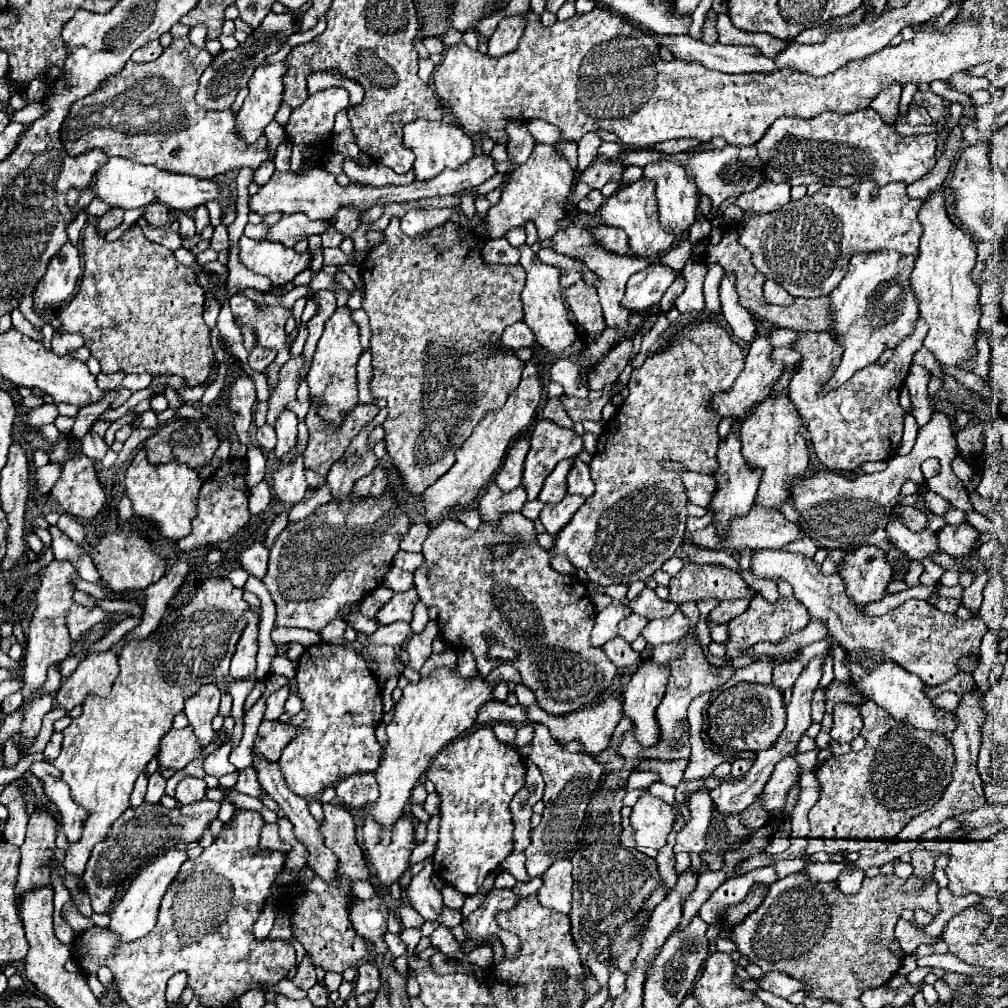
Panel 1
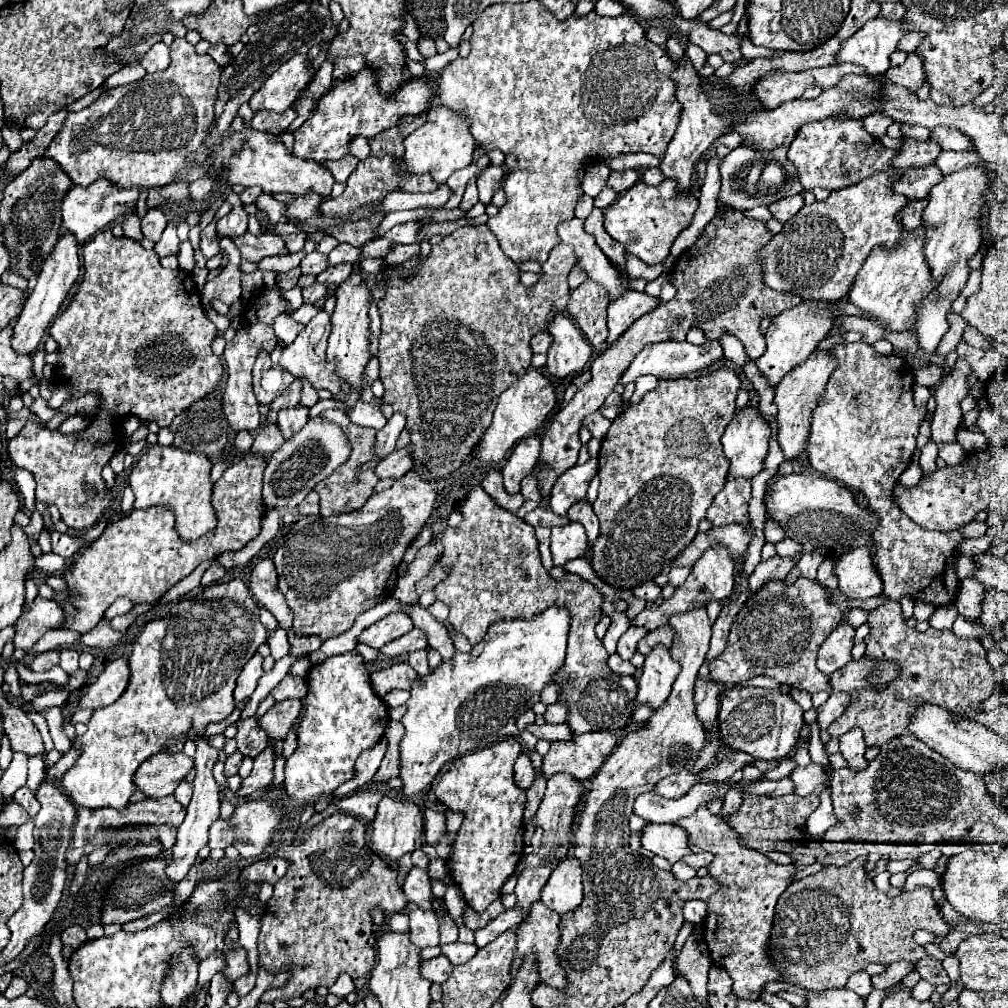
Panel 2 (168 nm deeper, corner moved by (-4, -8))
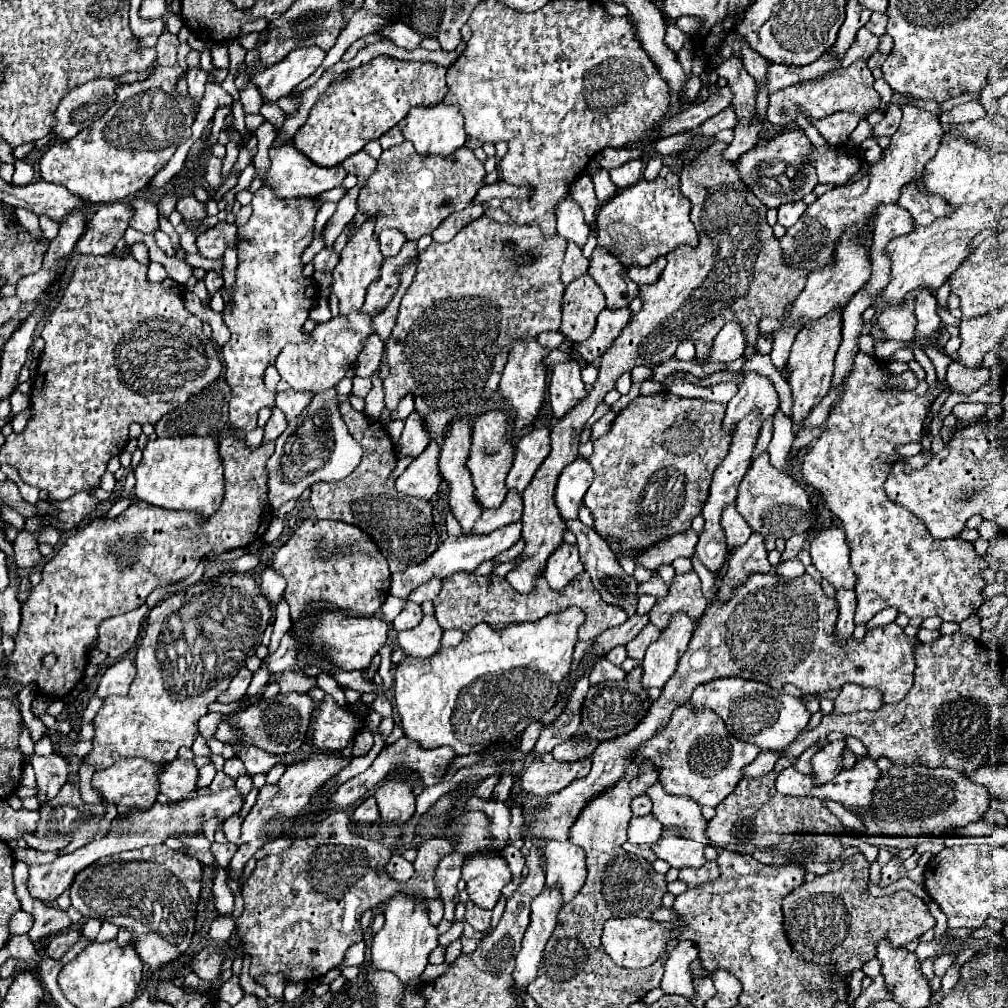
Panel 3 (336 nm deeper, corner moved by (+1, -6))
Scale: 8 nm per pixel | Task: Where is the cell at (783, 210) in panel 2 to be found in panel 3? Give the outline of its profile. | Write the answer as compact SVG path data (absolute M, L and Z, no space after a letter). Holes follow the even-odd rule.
M795 201L795 203L787 203L779 207L779 225L783 227L791 227L797 223L797 219L803 215L803 211L807 209L807 205L803 201Z

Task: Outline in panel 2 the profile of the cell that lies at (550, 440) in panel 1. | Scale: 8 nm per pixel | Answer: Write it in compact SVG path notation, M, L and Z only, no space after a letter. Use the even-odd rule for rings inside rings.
M538 465L534 467L534 471L522 481L522 489L520 493L524 495L524 505L520 507L520 511L516 513L518 517L526 517L526 513L534 511L540 503L542 503L542 495L540 495L540 485L538 485Z

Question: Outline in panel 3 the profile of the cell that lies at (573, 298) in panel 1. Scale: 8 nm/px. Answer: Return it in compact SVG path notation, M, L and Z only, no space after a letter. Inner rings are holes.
M589 273L581 275L565 287L561 333L575 343L585 341L591 329L595 329L595 319L603 309L605 301L601 289Z

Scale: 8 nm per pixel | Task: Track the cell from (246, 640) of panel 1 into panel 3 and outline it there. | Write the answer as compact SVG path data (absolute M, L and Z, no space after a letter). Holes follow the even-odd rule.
M243 667L243 669L235 675L235 679L229 683L229 689L227 689L225 693L221 693L217 701L219 701L219 703L233 703L233 701L239 701L239 699L245 695L249 683L251 683L251 677L253 677L253 673Z

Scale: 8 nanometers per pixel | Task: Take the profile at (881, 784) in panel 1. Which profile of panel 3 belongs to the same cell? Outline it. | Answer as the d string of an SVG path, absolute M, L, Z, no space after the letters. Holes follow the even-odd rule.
M895 765L889 769L889 773L883 773L883 777L877 783L875 789L875 817L865 817L867 835L947 835L949 829L963 827L967 823L979 821L991 807L991 799L987 789L983 785L975 785L971 779L967 779L963 773L947 767L939 769L923 769L923 765L911 765L903 769L903 765Z

